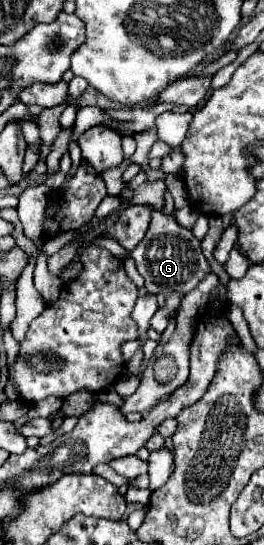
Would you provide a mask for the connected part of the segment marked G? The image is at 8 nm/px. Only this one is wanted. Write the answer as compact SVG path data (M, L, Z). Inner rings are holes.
M157 210L153 212L145 238L131 252L131 258L135 260L139 274L145 278L145 288L151 296L171 296L173 292L187 294L211 272L209 262L201 254L199 240L193 236L193 232L177 224L173 216L167 216Z

